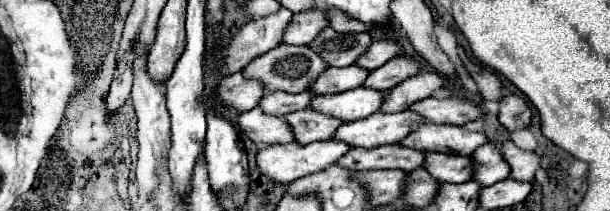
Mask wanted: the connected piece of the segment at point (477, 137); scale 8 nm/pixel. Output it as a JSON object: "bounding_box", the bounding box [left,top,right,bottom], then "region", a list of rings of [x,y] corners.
{"bounding_box":[399,122,487,156],"region":[[[421,122],[409,138],[403,138],[399,146],[427,152],[443,152],[443,154],[459,154],[469,156],[477,146],[485,144],[487,136],[483,132],[469,132],[459,126],[439,126],[431,122]]]}

